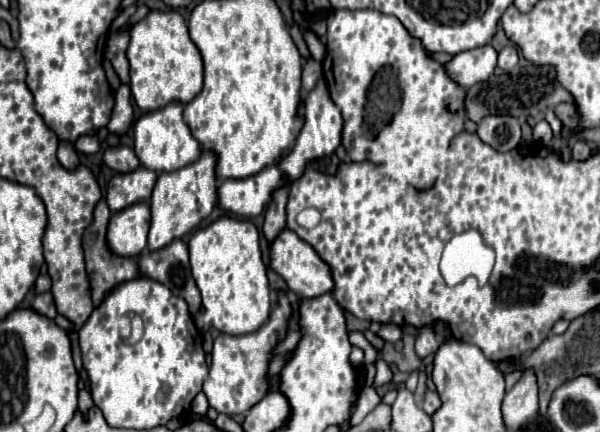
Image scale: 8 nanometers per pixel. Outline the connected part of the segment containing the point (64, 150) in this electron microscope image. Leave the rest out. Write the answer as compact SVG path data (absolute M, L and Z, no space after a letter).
M59 142L59 150L57 150L57 158L61 162L63 168L67 170L75 170L79 166L79 156L75 152L75 146L69 142Z

